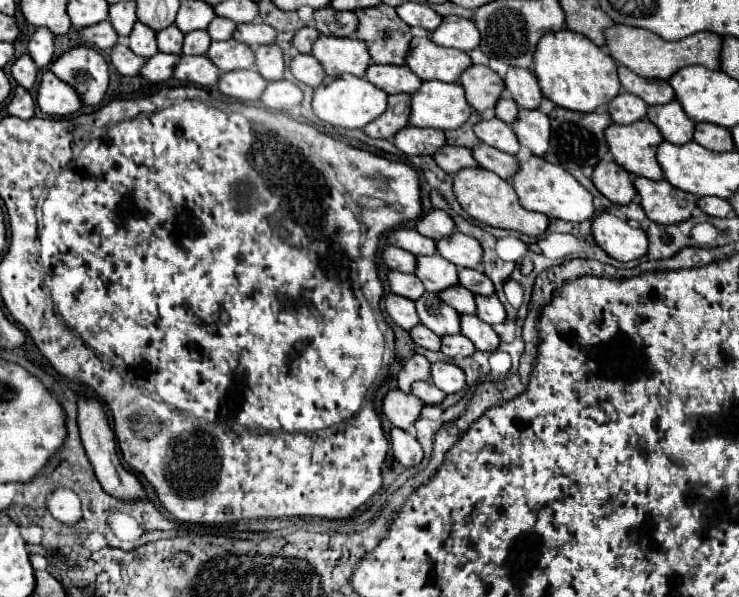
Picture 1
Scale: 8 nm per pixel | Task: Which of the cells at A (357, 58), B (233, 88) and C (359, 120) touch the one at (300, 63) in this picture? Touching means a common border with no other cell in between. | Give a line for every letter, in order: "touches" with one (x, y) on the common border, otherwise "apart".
A: touches (320, 63)
B: apart
C: touches (320, 84)

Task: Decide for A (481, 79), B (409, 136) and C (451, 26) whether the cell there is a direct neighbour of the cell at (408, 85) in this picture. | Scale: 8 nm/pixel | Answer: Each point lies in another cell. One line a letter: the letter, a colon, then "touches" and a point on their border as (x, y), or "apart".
A: apart
B: apart
C: apart

